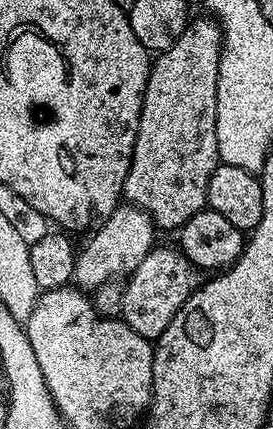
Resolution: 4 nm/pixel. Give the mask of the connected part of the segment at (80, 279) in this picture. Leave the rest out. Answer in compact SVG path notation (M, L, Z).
M129 202L119 203L116 211L89 233L90 241L83 248L81 245L74 262L73 283L83 290L95 290L101 284L134 272L155 247L154 232L156 225L143 208L136 208Z

